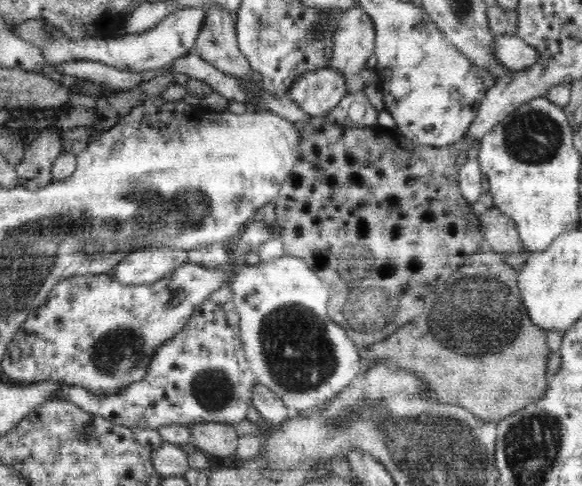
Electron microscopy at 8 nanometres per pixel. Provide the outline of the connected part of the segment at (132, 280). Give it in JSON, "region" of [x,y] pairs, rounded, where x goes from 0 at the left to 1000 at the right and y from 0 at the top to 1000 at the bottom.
{"region":[[[289,506],[235,512],[182,564],[216,586],[263,584],[314,547],[323,537],[323,519],[321,512],[294,512]]]}

